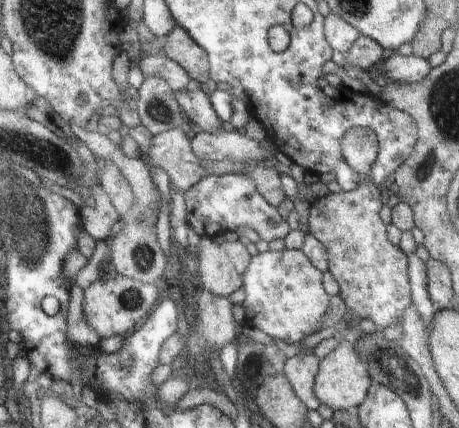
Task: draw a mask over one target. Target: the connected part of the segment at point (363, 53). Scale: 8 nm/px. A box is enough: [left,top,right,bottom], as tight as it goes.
[333,35,384,72]

